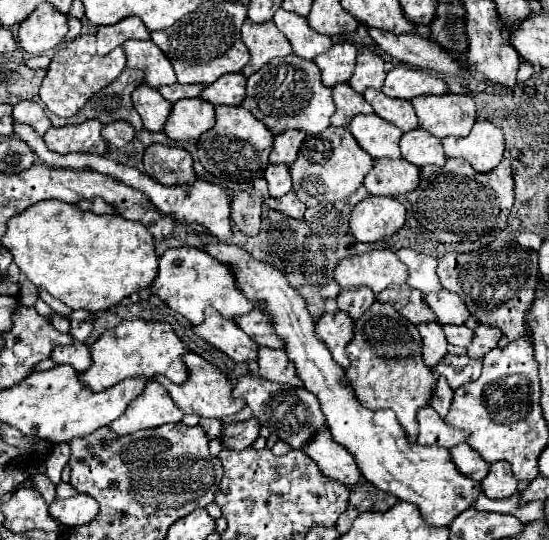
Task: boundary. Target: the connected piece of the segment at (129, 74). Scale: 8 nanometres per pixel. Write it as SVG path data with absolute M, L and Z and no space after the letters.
M126 68L120 74L120 78L104 90L104 96L94 96L76 116L66 118L66 122L68 124L82 124L84 120L96 118L102 124L110 124L110 122L116 122L116 120L126 120L136 128L136 132L140 132L142 130L142 120L132 106L130 94L142 82L144 82L144 72L142 70Z

